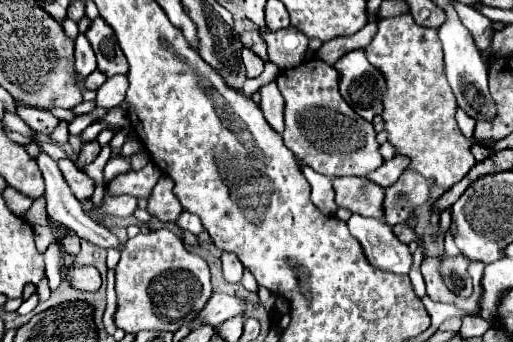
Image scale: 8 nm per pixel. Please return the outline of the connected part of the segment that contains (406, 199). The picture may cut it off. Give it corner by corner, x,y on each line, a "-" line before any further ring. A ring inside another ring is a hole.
403,172
391,188
385,190
385,224
395,226
407,222
407,216
415,212
429,196
431,180
415,176
415,172

